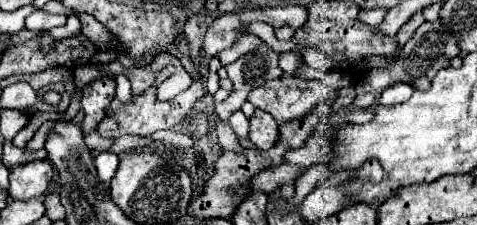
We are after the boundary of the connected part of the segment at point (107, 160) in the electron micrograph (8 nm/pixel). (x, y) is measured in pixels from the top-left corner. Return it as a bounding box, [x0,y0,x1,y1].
[94,152,118,182]

